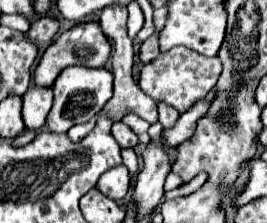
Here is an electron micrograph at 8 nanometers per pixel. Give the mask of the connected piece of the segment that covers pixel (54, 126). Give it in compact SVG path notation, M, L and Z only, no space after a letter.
M68 67L58 75L54 83L54 107L48 115L48 127L54 133L66 133L78 123L88 123L112 95L112 73L106 69L88 69L88 67Z

